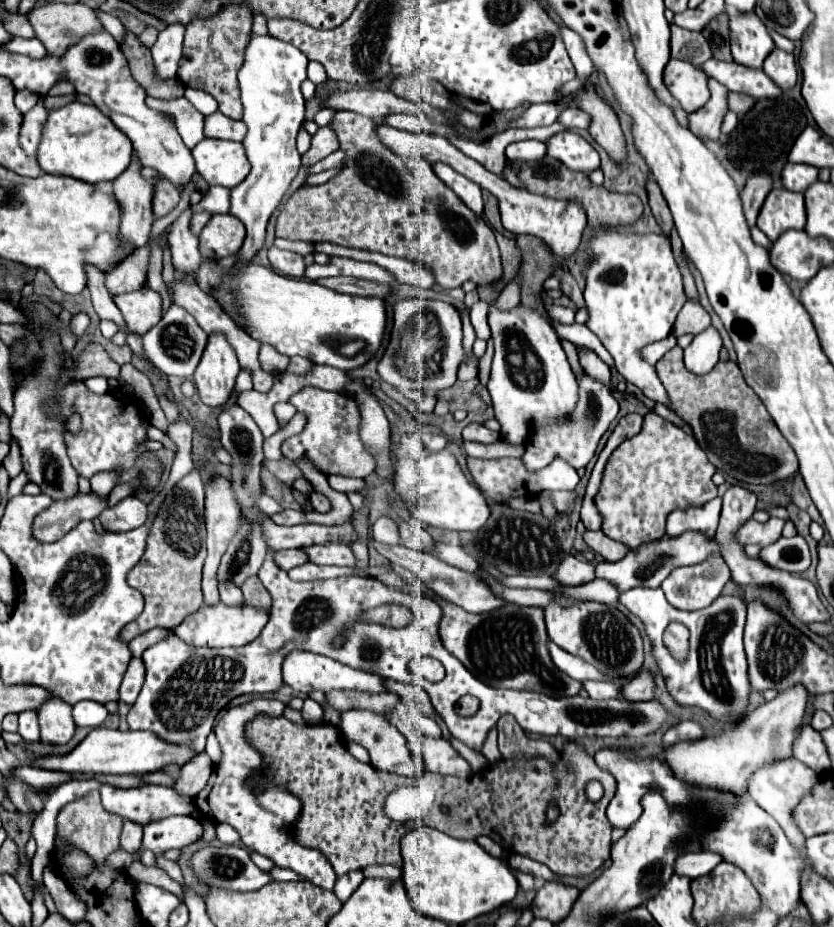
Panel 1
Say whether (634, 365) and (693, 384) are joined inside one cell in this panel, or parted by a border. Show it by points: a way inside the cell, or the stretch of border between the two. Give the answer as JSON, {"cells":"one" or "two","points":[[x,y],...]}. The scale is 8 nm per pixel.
{"cells":"two","points":[[655,366],[661,384],[664,386],[664,389],[666,389],[668,394],[668,406]]}

